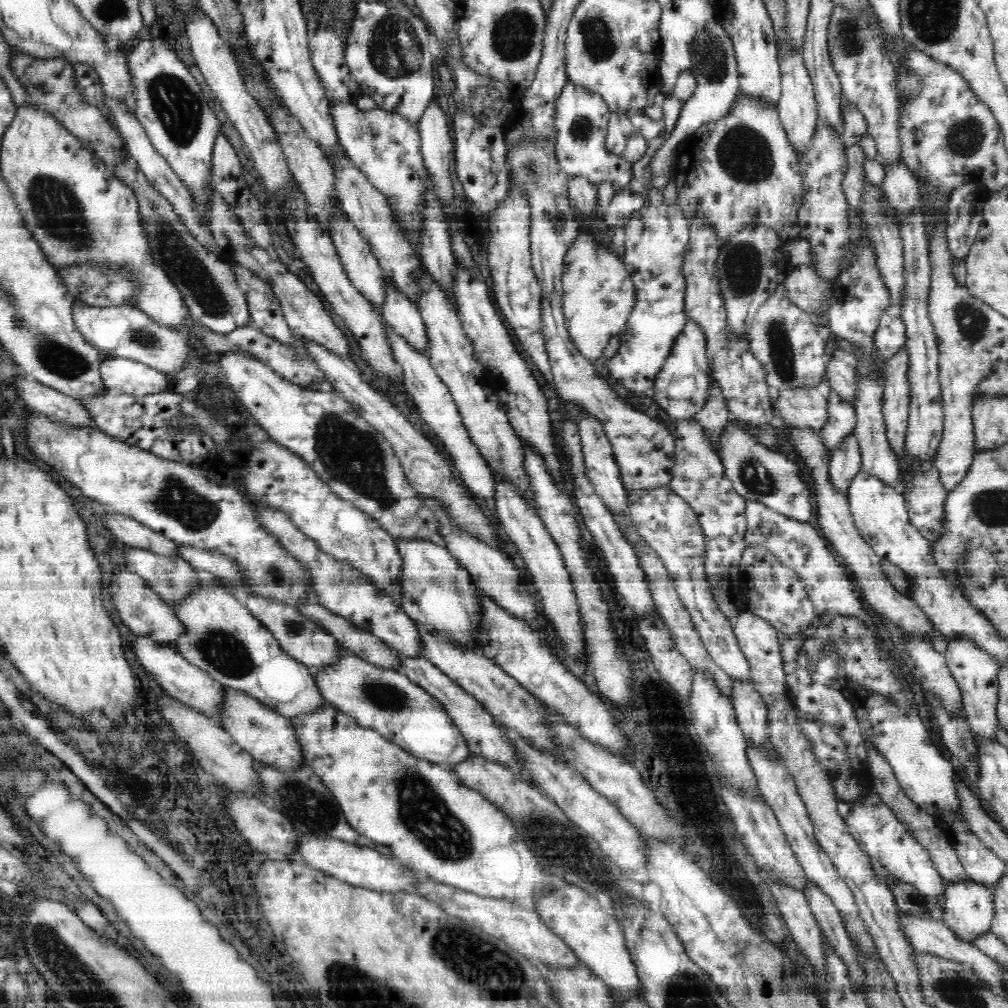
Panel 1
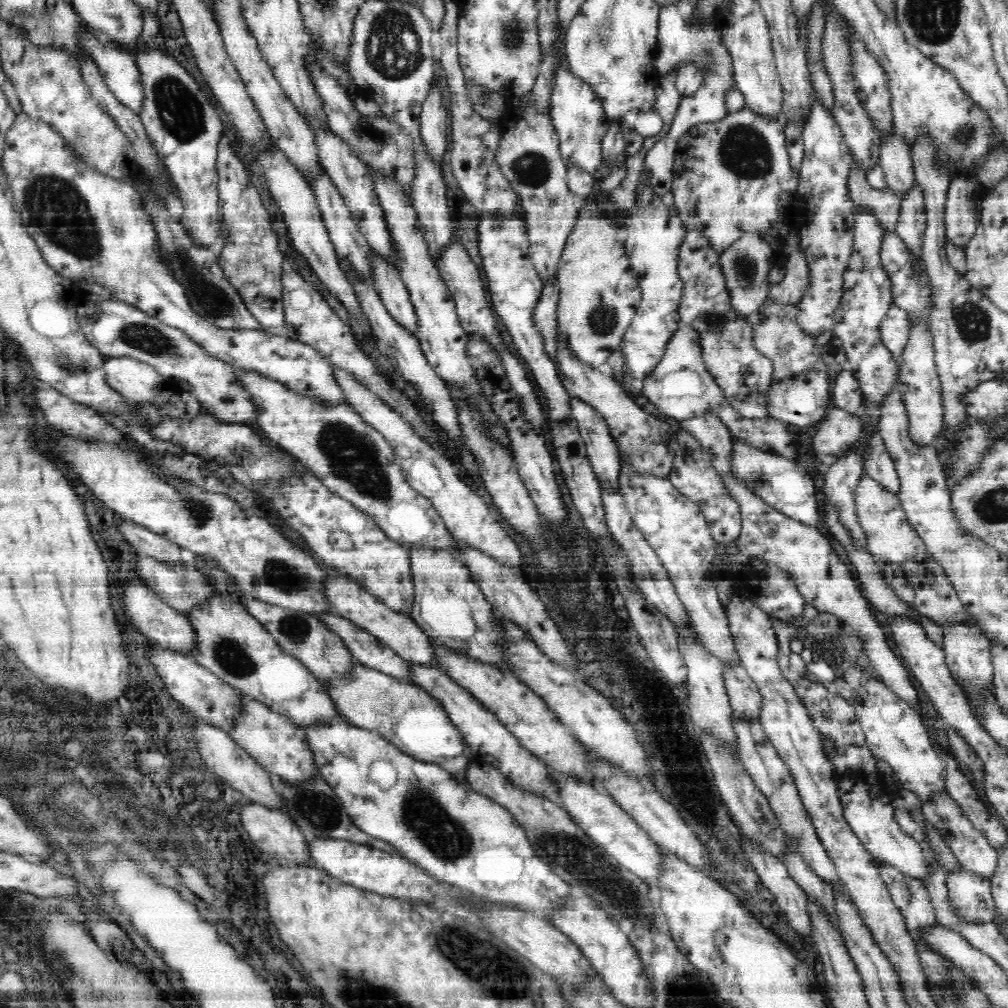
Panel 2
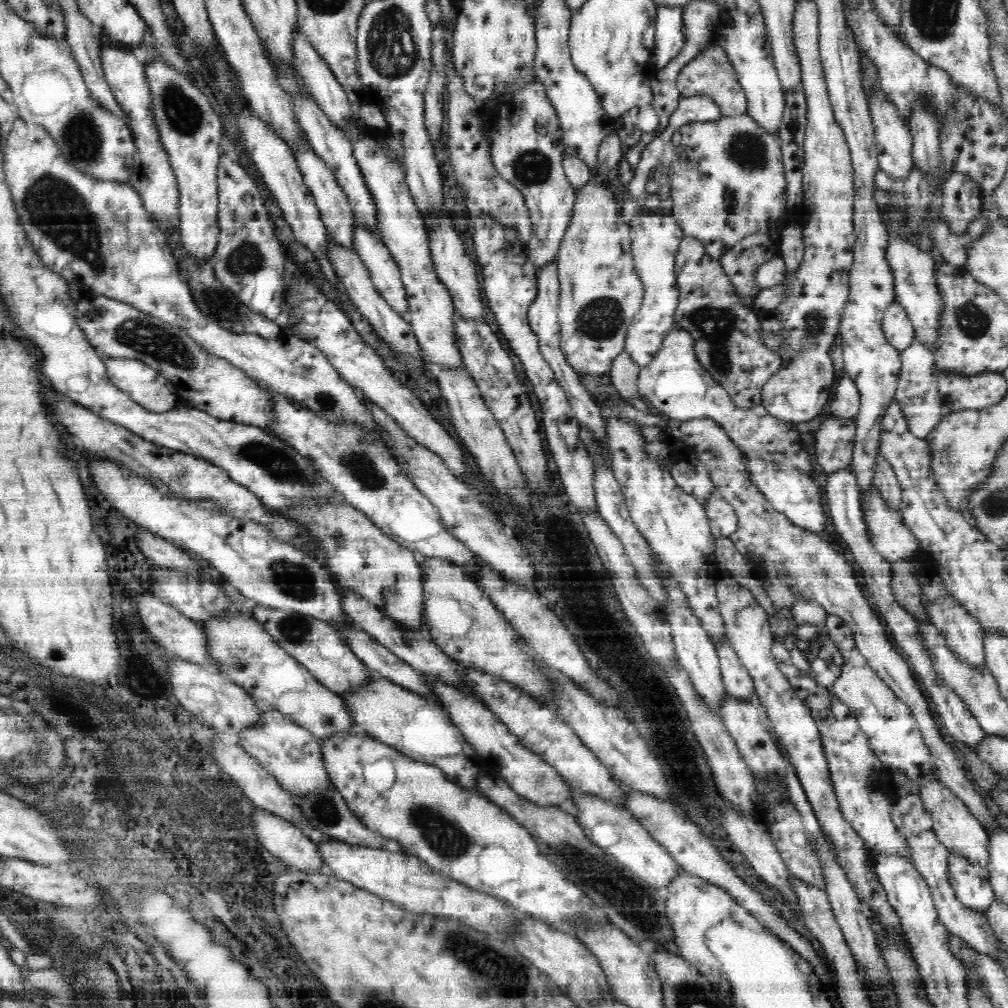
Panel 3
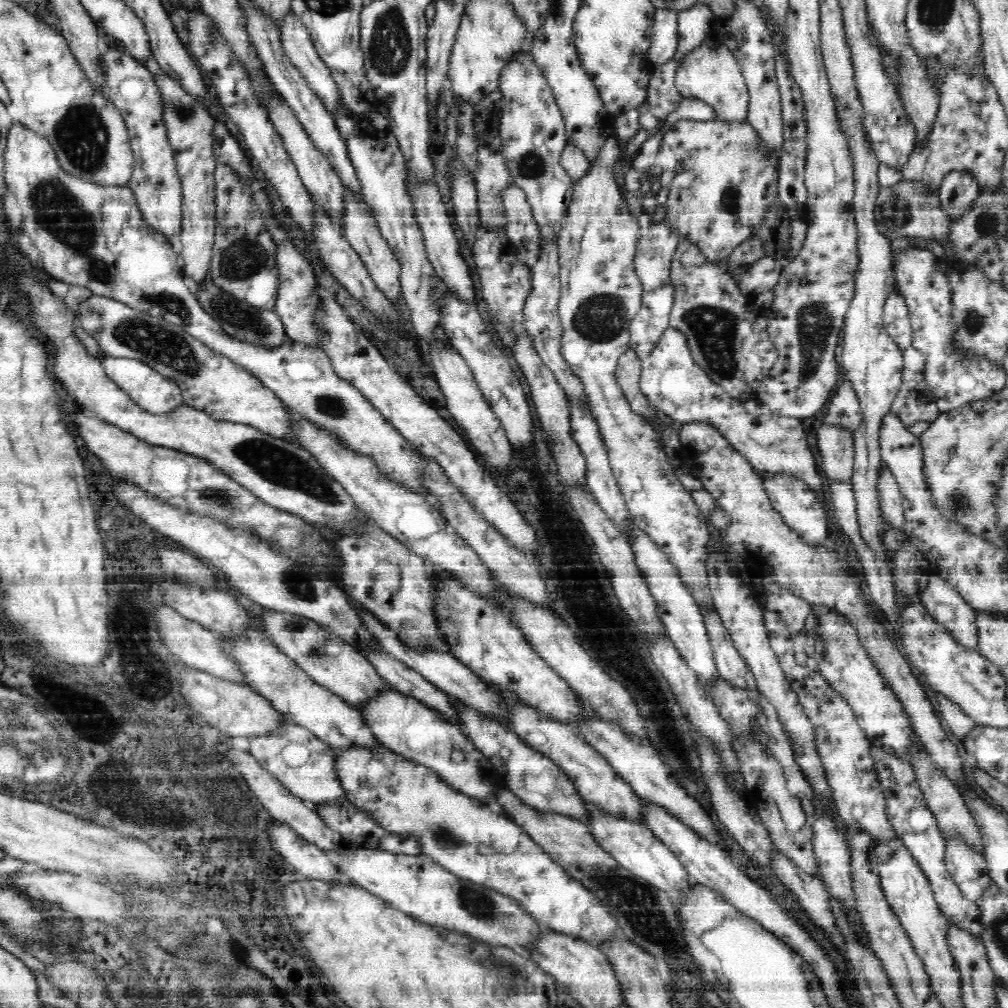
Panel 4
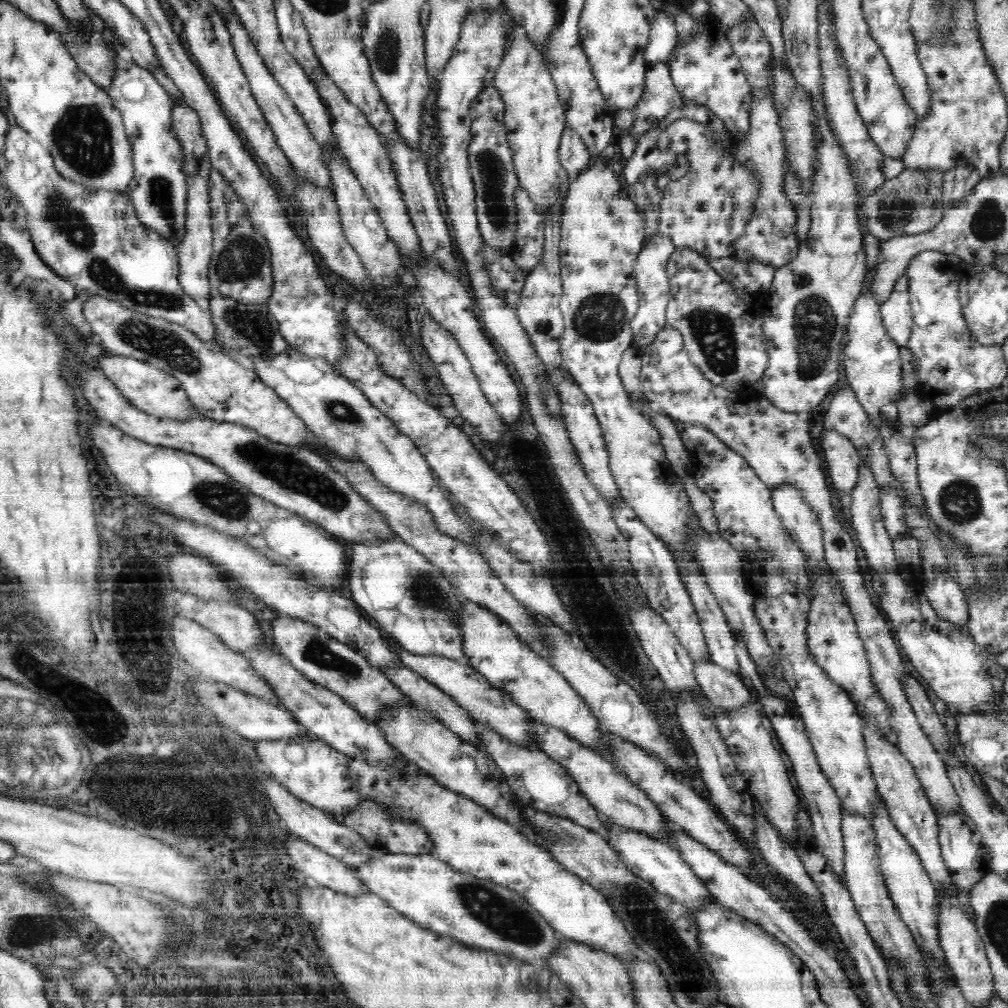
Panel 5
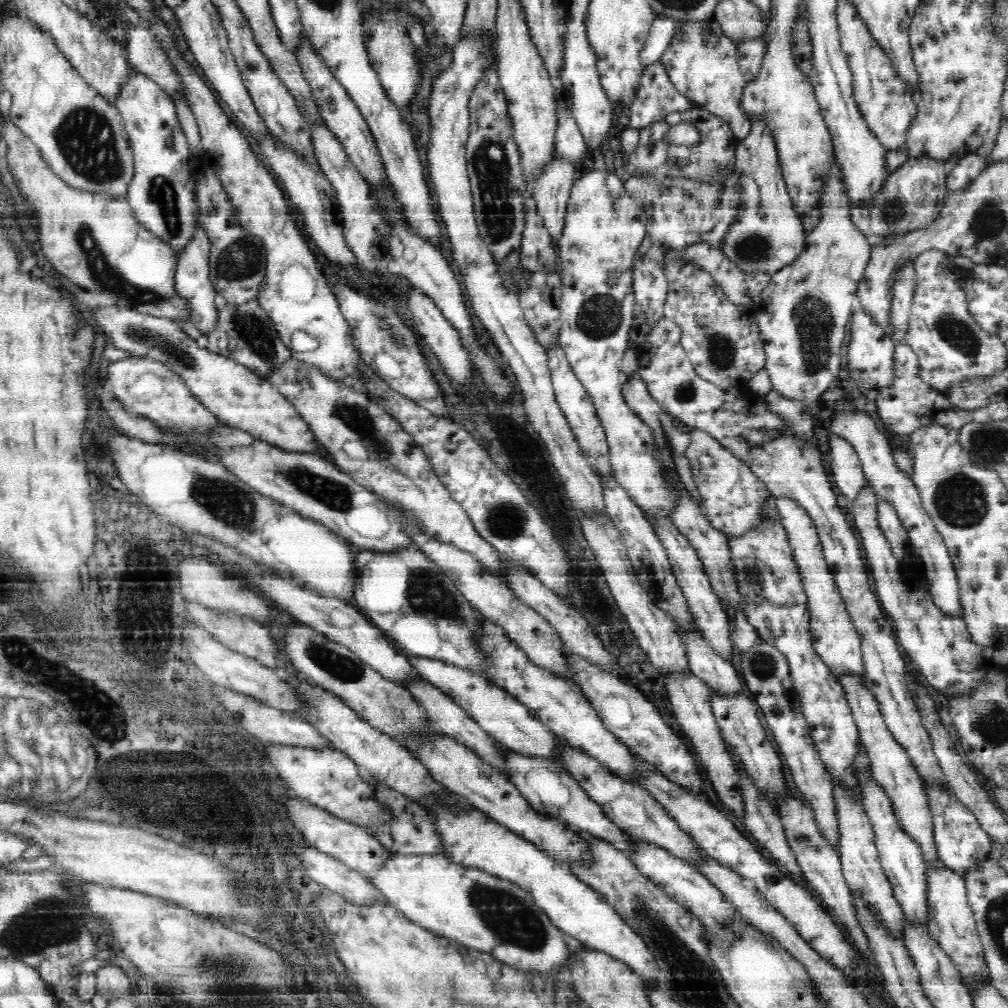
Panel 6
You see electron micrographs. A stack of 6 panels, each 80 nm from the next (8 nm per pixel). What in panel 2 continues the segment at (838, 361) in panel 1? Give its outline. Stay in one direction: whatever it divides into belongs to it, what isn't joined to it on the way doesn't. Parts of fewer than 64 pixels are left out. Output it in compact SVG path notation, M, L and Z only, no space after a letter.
M844 369L838 372L834 378L832 398L836 407L855 414L861 410L864 398L860 383L853 374L851 370Z

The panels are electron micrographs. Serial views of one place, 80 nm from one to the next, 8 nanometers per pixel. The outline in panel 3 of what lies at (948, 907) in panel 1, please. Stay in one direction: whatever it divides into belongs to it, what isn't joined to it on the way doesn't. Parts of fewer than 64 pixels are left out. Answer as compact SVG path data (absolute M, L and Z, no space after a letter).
M952 852L948 857L948 866L948 881L956 891L958 900L985 916L987 906L995 898L987 867L974 865L960 857L960 854Z

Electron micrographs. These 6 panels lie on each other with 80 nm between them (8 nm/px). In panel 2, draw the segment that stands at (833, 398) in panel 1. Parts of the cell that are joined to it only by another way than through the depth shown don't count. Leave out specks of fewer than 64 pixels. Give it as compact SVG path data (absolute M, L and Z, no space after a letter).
M836 406L816 425L813 441L825 473L854 446L861 436L862 428L863 422L859 413L852 414Z

